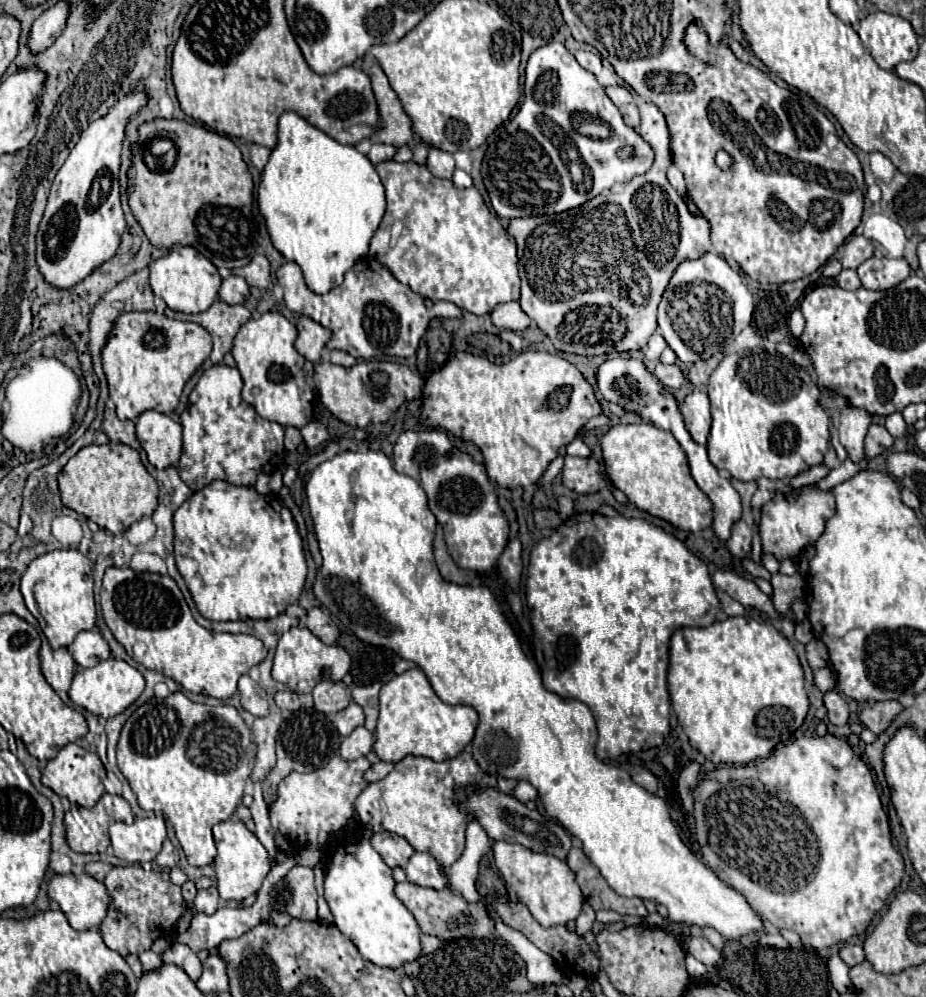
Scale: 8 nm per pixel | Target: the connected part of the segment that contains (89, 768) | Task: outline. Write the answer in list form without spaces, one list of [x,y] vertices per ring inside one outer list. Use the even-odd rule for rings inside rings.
[[[69,743],[63,749],[59,749],[57,757],[53,757],[47,763],[47,767],[43,771],[43,777],[41,777],[41,783],[45,787],[53,789],[57,795],[67,797],[71,803],[75,803],[79,807],[93,807],[99,801],[99,797],[105,793],[103,783],[101,783],[101,779],[97,775],[99,767],[103,767],[103,765],[101,765],[101,761],[99,761],[99,757],[95,753],[83,749],[83,747],[75,745],[75,743]]]

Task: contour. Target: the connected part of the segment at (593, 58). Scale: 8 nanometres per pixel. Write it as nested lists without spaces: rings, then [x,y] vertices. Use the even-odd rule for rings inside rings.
[[[581,49],[581,51],[575,53],[575,59],[583,69],[587,69],[587,71],[591,71],[595,75],[601,71],[601,55],[599,53],[591,53],[591,51]]]

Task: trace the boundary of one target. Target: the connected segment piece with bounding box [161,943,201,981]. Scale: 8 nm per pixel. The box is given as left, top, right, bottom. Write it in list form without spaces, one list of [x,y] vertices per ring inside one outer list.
[[[173,943],[163,955],[161,959],[165,963],[173,963],[177,967],[181,967],[193,981],[197,981],[201,977],[201,961],[197,957],[197,953],[193,953],[191,949],[187,949],[187,945],[179,945]]]

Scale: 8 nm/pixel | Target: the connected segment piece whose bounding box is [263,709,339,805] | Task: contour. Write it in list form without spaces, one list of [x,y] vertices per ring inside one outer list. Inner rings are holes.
[[[299,709],[299,711],[291,713],[283,721],[281,731],[279,731],[279,737],[277,737],[277,765],[273,767],[273,771],[263,781],[263,797],[265,797],[265,803],[271,805],[275,801],[275,789],[277,789],[277,783],[283,777],[287,777],[293,771],[299,771],[299,773],[317,771],[323,765],[327,765],[327,761],[337,751],[339,751],[339,735],[333,729],[331,721],[323,713],[319,713],[315,709]]]

